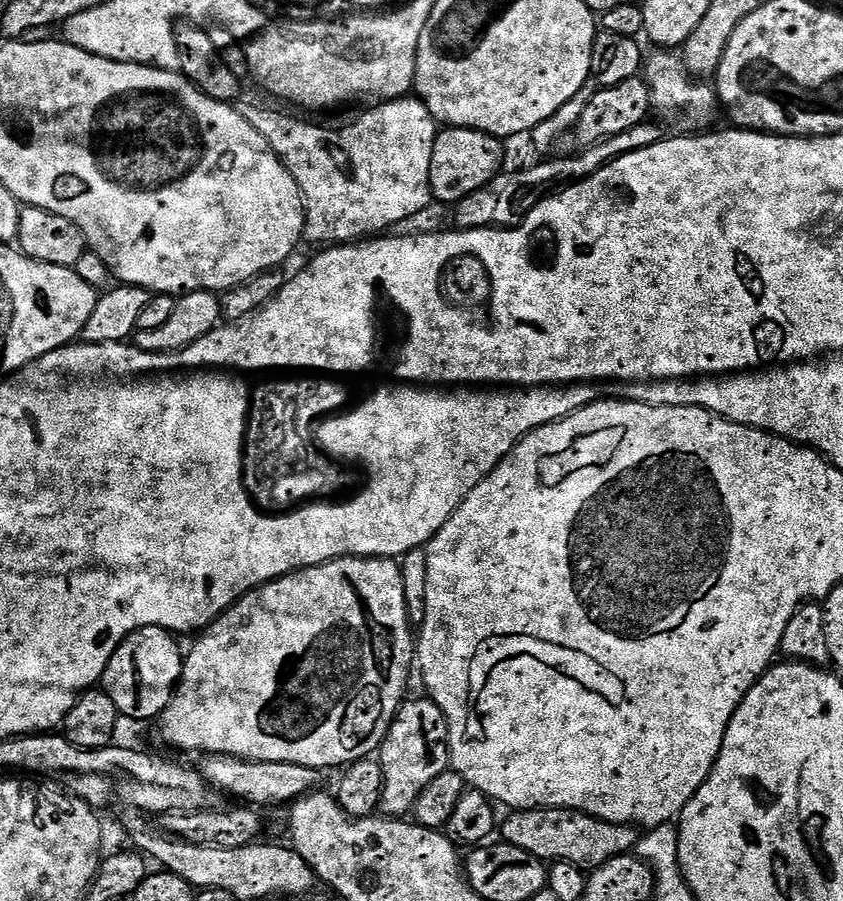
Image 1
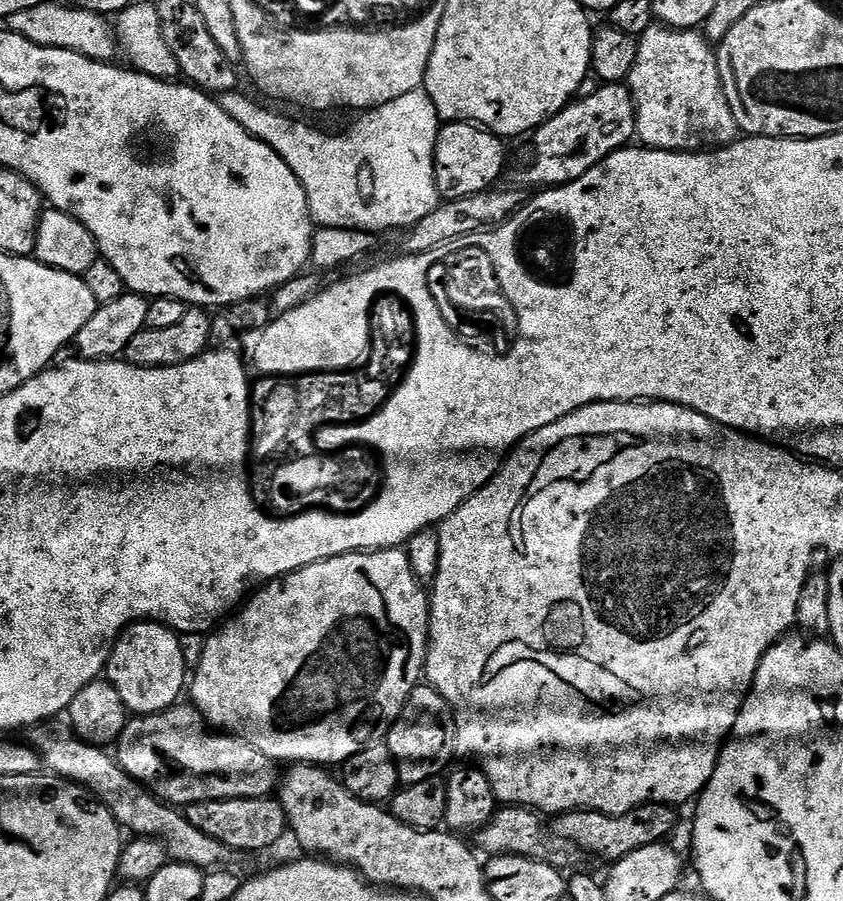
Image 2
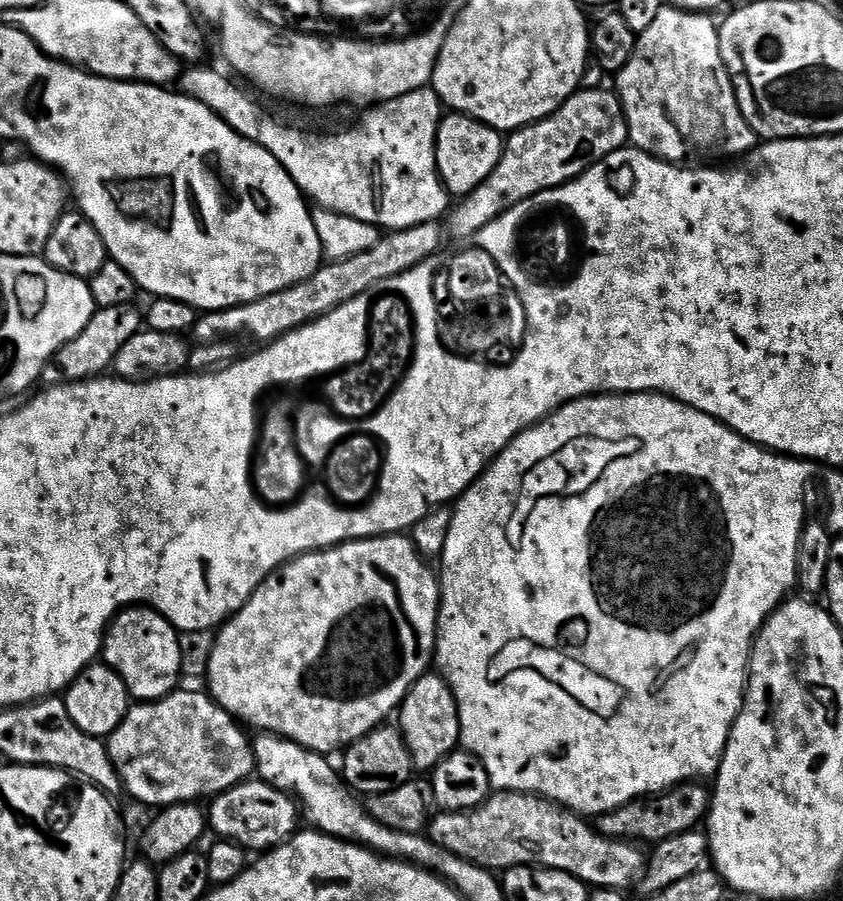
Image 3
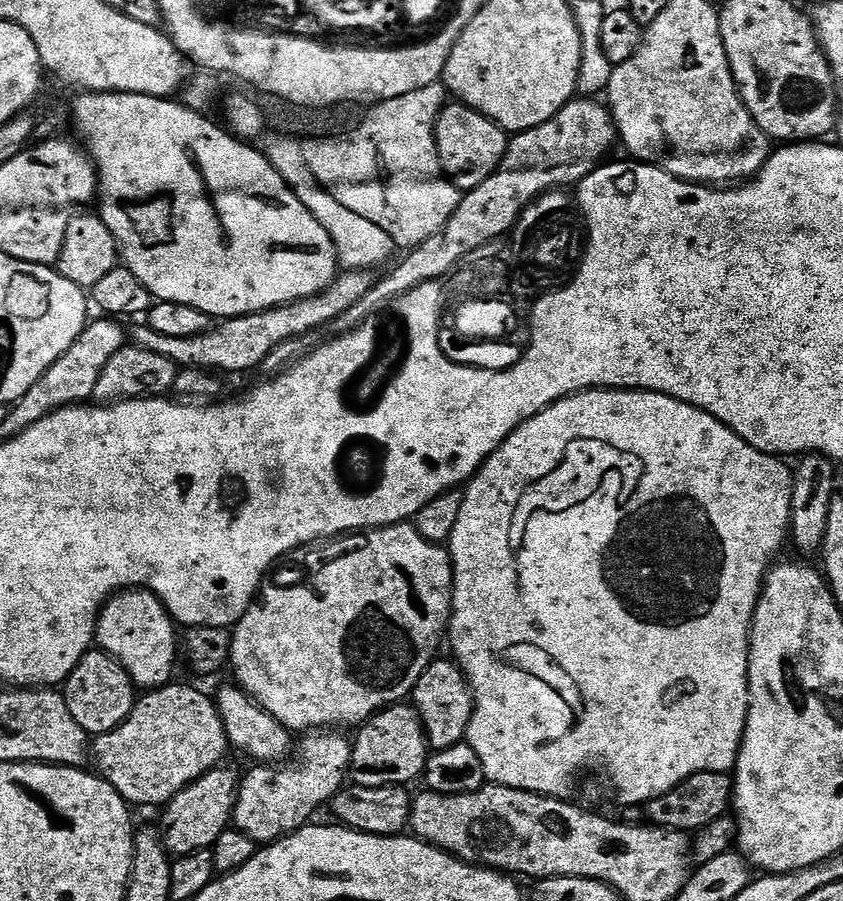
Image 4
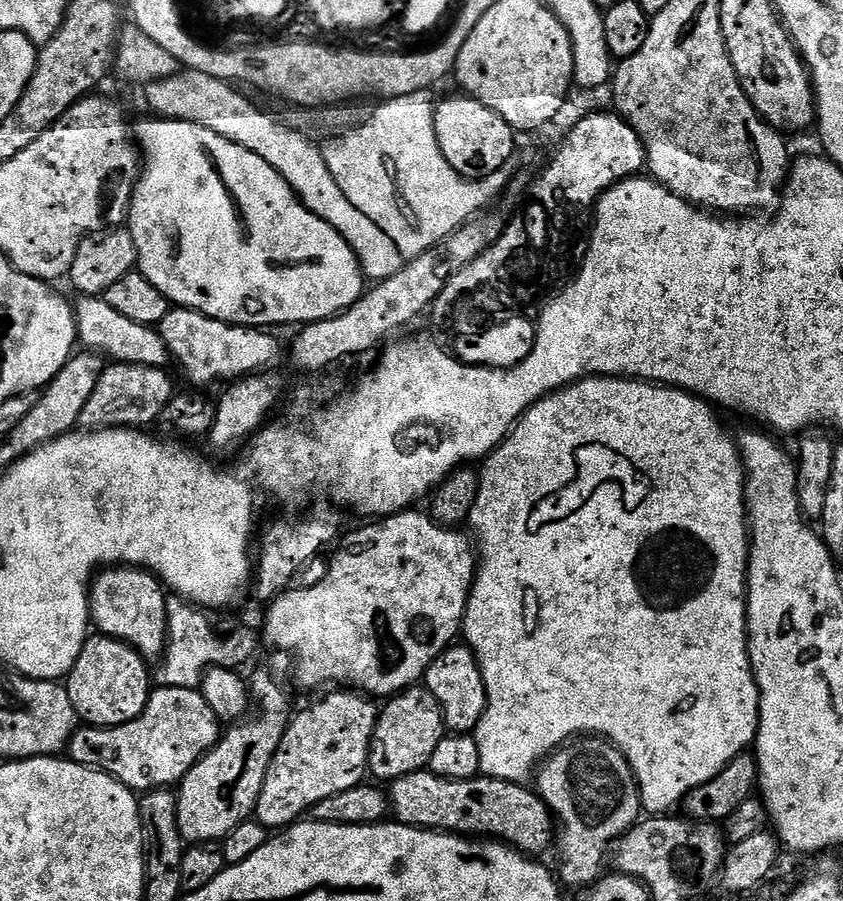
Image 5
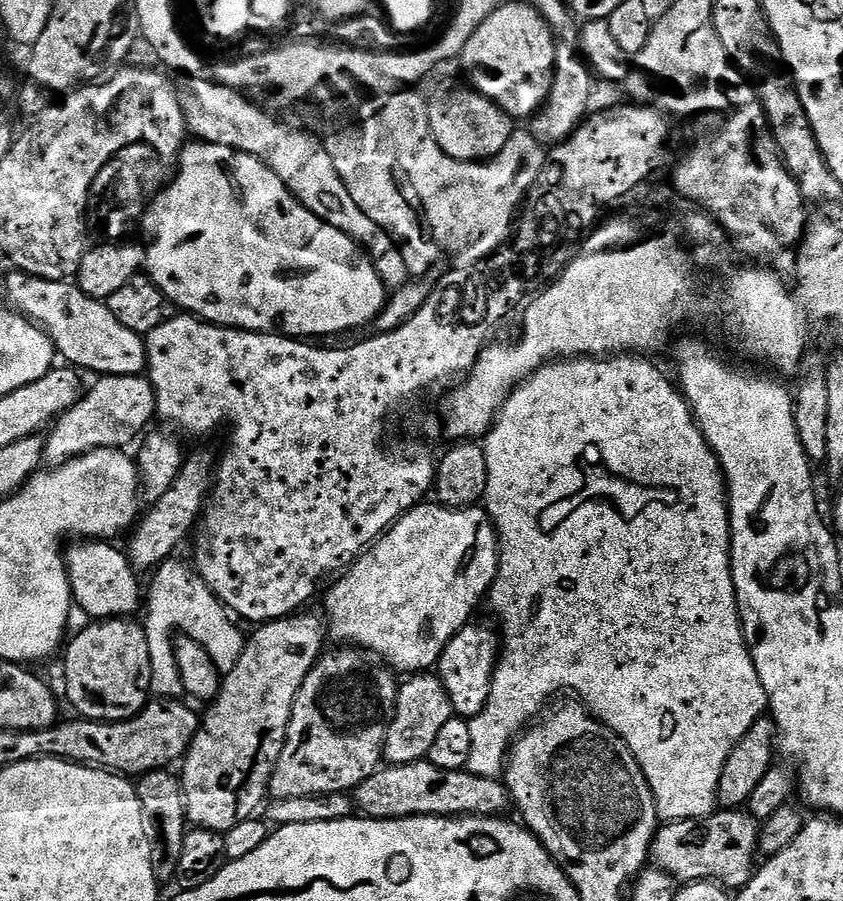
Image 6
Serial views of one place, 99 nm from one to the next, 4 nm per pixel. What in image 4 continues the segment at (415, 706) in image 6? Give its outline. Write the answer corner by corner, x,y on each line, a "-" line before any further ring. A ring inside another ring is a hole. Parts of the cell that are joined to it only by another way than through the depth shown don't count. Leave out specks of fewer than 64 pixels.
401,702
392,704
388,708
372,715
365,724
359,725
358,731
352,740
352,767
350,780
358,786
401,786
411,785
411,780
419,781
424,774
424,767
430,755
428,735
424,733
424,723
420,721
418,710
411,703

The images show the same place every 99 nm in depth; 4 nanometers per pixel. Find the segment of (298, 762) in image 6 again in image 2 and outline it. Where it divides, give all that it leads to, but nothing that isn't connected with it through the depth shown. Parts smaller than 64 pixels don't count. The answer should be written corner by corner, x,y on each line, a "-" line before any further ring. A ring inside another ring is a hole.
238,798
237,800
211,800
187,805
183,809
184,817
202,834
224,844
225,849
236,852
264,852
272,848
288,828
288,819
282,810
279,799

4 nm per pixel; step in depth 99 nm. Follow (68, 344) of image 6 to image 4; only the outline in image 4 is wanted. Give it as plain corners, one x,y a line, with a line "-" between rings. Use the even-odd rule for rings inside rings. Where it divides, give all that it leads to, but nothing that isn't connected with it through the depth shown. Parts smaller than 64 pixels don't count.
341,271
336,281
326,290
314,294
310,298
295,300
293,304
283,304
277,308
271,308
258,314
249,316
236,316
232,320
226,320
209,327
207,332
201,332
198,336
167,336
158,330
147,326
141,326
136,332
135,347
154,350
154,354
162,354
162,358
170,358
177,366
182,368
202,368
224,372
248,372
259,369
260,364
274,350
274,346
282,346
282,342
299,340
307,337
307,332
315,328
324,328
331,325
350,306
358,306
366,294
376,285
378,276
375,271
357,272

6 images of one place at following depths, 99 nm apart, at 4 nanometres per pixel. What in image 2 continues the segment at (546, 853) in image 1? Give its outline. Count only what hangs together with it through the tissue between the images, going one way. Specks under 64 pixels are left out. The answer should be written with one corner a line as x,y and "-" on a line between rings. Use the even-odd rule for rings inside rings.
639,804
626,814
611,816
599,810
584,812
573,810
562,812
550,824
551,831
561,836
568,844
597,856
600,860
615,862
625,856
630,850
642,850
642,846
659,844
676,828
676,816
671,807
666,804
-
553,828
553,829
552,829

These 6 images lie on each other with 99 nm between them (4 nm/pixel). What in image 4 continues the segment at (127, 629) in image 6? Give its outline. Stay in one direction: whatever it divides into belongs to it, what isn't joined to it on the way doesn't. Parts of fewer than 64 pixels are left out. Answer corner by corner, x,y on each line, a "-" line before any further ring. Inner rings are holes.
89,650
80,659
78,666
74,666
64,681
62,691
66,706
70,706
70,714
74,714
78,726
93,737
118,727
132,713
138,699
138,689
124,667
113,656
99,650

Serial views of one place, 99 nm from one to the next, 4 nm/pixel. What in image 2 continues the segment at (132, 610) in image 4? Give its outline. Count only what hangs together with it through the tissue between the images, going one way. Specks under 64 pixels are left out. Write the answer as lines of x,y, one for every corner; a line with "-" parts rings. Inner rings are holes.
155,622
129,624
111,645
106,661
106,679
114,686
114,690
118,690
129,713
136,716
149,716
155,712
165,712
167,708
173,707
181,699
180,691
183,688
185,691
186,688
186,665
183,658
183,647
180,645
180,636
171,628

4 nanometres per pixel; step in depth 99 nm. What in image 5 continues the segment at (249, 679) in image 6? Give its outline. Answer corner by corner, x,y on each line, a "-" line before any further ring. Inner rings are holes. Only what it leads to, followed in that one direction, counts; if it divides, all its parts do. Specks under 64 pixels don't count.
268,672
250,676
250,696
260,703
256,720
236,722
221,735
219,742
193,766
178,785
178,830
189,845
223,841
243,820
255,813
266,770
288,729
294,707
288,701
288,692

